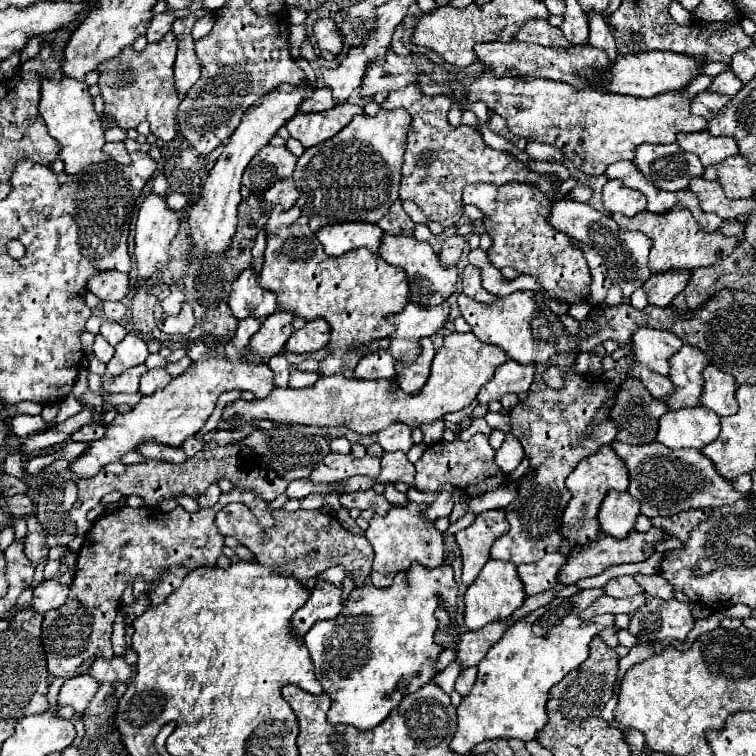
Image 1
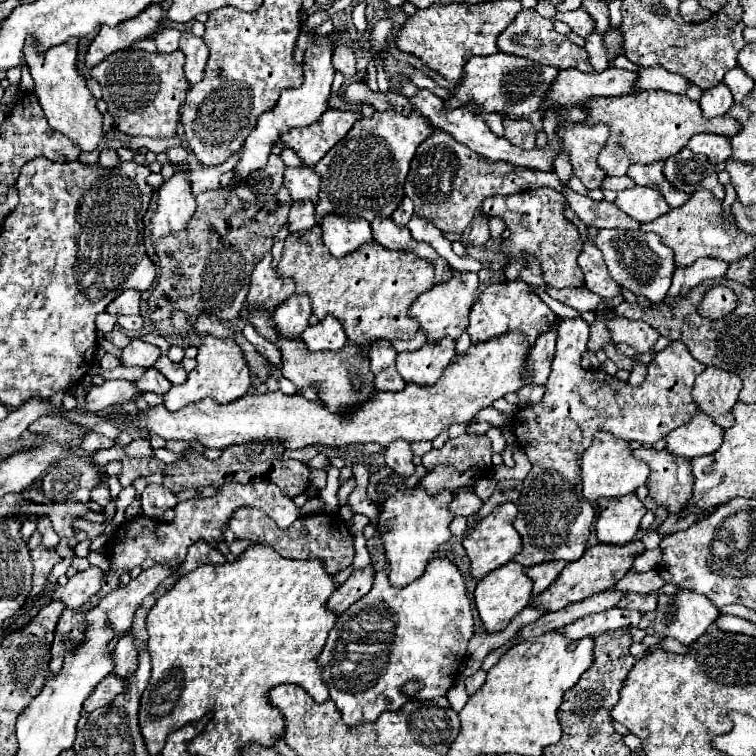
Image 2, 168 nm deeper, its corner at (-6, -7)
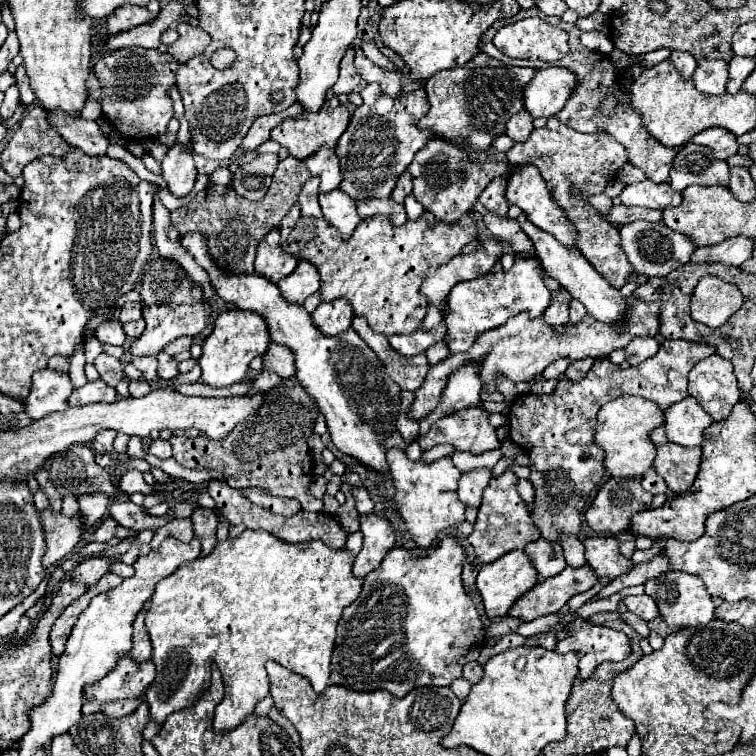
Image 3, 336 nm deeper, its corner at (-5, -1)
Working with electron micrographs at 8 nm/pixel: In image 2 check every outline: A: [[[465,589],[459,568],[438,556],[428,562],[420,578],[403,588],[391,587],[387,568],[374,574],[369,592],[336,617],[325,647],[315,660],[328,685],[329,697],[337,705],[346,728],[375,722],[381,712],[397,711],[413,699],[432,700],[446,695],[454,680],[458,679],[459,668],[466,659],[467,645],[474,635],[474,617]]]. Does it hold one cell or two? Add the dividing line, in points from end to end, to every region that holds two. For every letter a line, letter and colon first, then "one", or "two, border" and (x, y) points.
A: one

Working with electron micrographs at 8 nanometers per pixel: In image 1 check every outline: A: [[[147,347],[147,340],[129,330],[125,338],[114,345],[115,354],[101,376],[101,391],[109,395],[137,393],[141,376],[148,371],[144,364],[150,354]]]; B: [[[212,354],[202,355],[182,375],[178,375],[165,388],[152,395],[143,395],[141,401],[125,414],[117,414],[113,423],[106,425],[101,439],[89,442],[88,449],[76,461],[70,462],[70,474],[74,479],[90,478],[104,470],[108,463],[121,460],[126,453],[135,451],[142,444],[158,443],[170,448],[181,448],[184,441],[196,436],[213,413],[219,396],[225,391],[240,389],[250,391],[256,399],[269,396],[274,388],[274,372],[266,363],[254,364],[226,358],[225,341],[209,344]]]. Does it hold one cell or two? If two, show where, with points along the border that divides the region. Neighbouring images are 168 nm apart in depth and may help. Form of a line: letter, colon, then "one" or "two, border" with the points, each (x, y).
A: two, border (143, 364), (129, 367), (119, 374), (106, 372)
B: one

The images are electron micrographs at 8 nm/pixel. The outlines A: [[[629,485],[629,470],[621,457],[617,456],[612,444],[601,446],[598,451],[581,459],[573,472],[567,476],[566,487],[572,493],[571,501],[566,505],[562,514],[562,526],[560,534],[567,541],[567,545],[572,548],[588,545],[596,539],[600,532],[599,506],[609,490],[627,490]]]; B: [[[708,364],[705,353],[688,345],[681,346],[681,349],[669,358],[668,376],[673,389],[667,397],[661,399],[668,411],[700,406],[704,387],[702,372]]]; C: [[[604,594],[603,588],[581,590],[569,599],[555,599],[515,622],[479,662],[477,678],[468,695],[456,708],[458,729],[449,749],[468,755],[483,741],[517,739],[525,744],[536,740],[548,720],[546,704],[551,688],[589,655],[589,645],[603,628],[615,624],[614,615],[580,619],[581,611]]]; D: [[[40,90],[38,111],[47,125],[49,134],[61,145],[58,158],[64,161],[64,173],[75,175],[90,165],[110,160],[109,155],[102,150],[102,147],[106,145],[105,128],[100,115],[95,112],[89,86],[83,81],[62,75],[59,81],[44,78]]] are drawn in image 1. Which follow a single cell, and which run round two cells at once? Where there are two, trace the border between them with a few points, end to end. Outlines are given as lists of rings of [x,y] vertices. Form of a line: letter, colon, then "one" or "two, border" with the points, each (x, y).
A: one
B: one
C: one
D: one

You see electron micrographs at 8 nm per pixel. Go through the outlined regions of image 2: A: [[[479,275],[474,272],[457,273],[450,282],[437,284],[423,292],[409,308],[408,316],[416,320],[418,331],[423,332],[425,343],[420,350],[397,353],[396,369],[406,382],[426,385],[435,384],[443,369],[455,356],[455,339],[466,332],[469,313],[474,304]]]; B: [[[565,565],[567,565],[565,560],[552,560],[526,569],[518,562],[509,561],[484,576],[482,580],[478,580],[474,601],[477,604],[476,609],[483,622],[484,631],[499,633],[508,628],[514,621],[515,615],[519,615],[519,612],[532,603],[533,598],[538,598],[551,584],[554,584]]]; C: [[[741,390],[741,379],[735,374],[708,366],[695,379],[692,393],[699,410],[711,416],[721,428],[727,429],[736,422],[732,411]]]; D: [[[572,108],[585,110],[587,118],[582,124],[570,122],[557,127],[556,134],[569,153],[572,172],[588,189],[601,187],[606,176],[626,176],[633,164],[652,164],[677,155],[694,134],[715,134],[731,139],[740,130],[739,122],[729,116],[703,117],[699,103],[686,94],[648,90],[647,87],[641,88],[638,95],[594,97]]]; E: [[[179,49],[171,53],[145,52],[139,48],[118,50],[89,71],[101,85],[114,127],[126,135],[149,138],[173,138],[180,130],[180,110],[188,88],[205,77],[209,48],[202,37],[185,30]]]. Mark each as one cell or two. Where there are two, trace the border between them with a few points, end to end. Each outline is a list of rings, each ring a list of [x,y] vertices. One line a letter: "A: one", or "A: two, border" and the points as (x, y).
A: two, border (454, 341), (446, 336), (433, 342), (425, 342)
B: two, border (525, 568), (524, 573), (532, 583), (531, 595), (533, 597)
C: one
D: two, border (582, 124), (603, 123), (607, 127), (606, 141), (597, 155), (597, 165), (606, 175)
E: two, border (179, 48), (184, 56), (183, 72), (190, 85)

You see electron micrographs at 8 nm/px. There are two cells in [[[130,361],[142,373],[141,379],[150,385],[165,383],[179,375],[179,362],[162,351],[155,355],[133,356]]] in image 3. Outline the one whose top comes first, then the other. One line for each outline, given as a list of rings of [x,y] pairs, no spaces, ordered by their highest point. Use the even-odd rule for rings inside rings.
[[[158,352],[156,359],[158,359],[158,369],[157,376],[160,383],[165,383],[167,381],[176,379],[179,375],[177,360],[173,356],[165,354],[165,352]]]
[[[156,355],[133,356],[130,361],[142,373],[141,379],[149,382],[150,385],[160,384],[157,376],[158,359]]]

